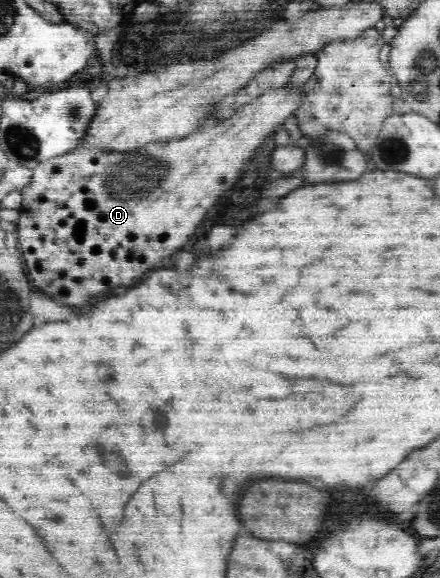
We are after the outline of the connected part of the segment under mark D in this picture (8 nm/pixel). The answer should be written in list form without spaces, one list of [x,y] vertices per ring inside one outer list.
[[[287,84],[283,88],[279,88],[279,90],[269,90],[269,92],[265,92],[262,96],[255,98],[257,102],[253,102],[251,106],[249,106],[249,103],[244,104],[241,108],[237,109],[236,114],[225,119],[225,122],[219,122],[216,126],[209,127],[207,132],[197,130],[195,134],[190,134],[187,138],[179,137],[173,140],[173,142],[150,141],[149,144],[142,145],[141,148],[129,149],[127,151],[105,151],[105,149],[101,151],[99,148],[87,145],[86,147],[78,147],[71,152],[39,163],[33,169],[33,176],[29,184],[16,188],[22,196],[22,206],[18,209],[20,217],[16,223],[17,246],[22,254],[23,262],[28,268],[33,288],[54,298],[65,306],[76,308],[80,307],[81,304],[87,304],[89,300],[93,300],[93,296],[108,295],[109,292],[120,290],[124,287],[131,287],[132,284],[137,284],[138,280],[143,279],[153,268],[162,266],[165,260],[169,260],[173,252],[177,252],[189,240],[189,236],[201,224],[201,220],[205,218],[207,210],[215,204],[215,200],[225,190],[229,190],[235,182],[238,182],[237,178],[239,178],[243,166],[255,154],[255,150],[263,142],[263,138],[267,134],[271,135],[273,130],[275,130],[275,126],[283,124],[292,115],[294,110],[298,108],[298,104],[302,100],[301,92],[302,86],[288,88]]]

